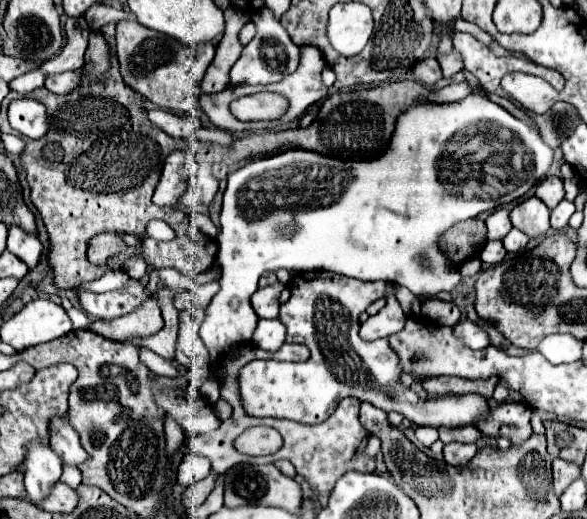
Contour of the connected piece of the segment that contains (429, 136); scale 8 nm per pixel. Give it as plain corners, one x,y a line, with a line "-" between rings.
471,93
471,95
463,97
461,101
419,103
415,107
409,107
407,111
403,111
403,115
399,115
399,119
395,123
395,135
391,137
391,147
387,147
387,151
383,155
379,155
379,159
345,161
345,159
335,159
329,155
319,155
315,151
289,149
285,153
279,153
273,157
261,157
261,159
255,159
255,161
239,167
227,179
227,189
223,193
223,207
221,207
221,217
219,217
221,219
221,235
217,235
217,261
219,261
221,271
223,271
223,275
219,279
221,289
213,297
213,301
209,303
209,307
205,311
205,319
201,323
201,339
209,351
211,365
233,361
239,345
245,345
251,341
251,335
255,331
255,323
259,321
259,317
257,317
249,299
257,291
259,277
271,267
289,267
291,271
297,271
297,273
315,271
315,269
321,271
323,269
323,271
333,271
333,273
353,277
359,281
389,281
389,283
397,283
397,285
407,287
413,295
417,295
421,299
433,299
441,291
453,291
461,281
461,273
457,267
451,265
447,255
441,251
439,243
441,243
443,233
449,231
455,223
459,223
463,219
473,219
479,213
493,211
499,205
507,205
513,199
523,197
533,185
537,185
537,181
541,181
547,175
551,161
553,161
553,149
543,143
543,139
537,131
533,131
527,123
515,119
501,105
489,101
483,95

